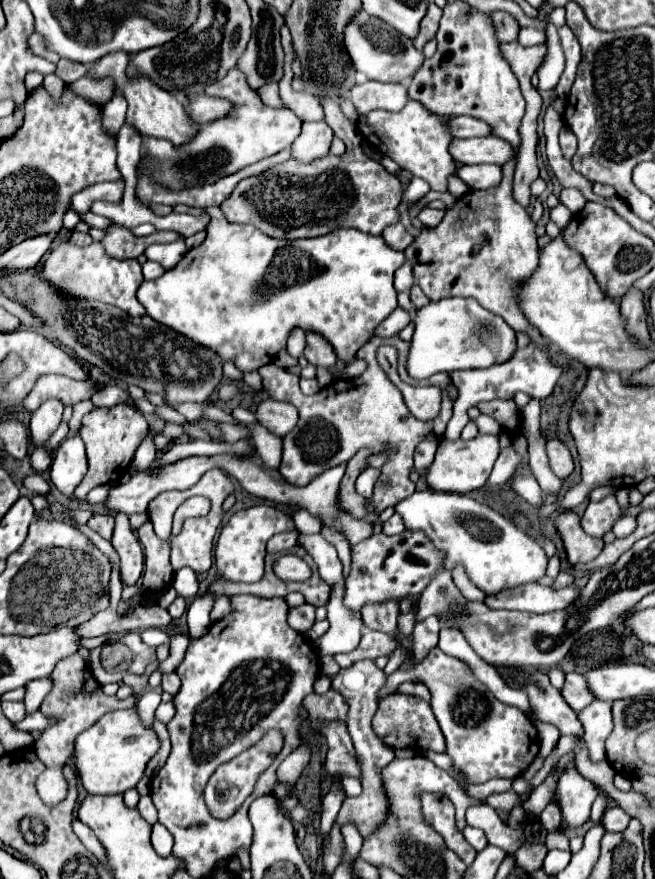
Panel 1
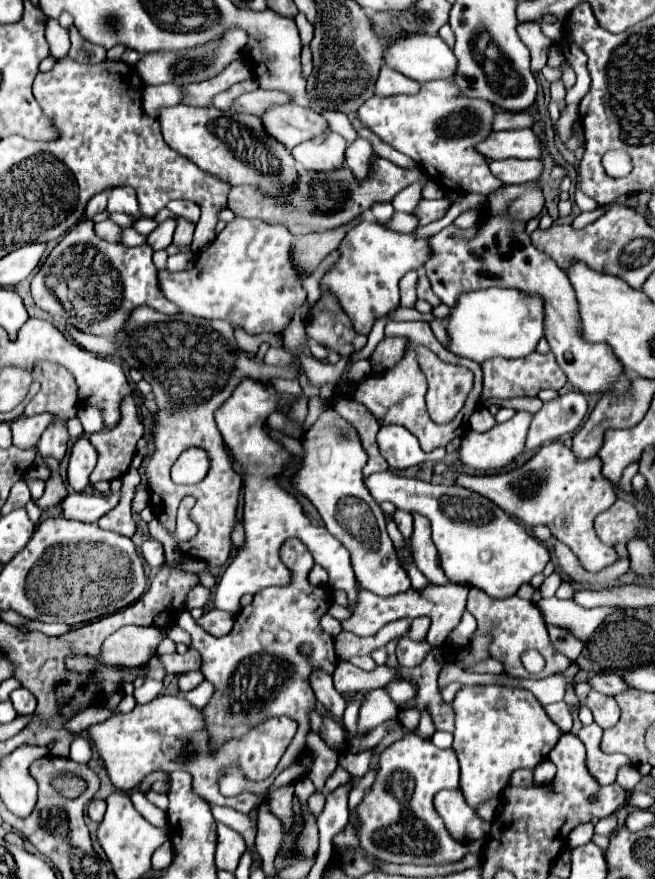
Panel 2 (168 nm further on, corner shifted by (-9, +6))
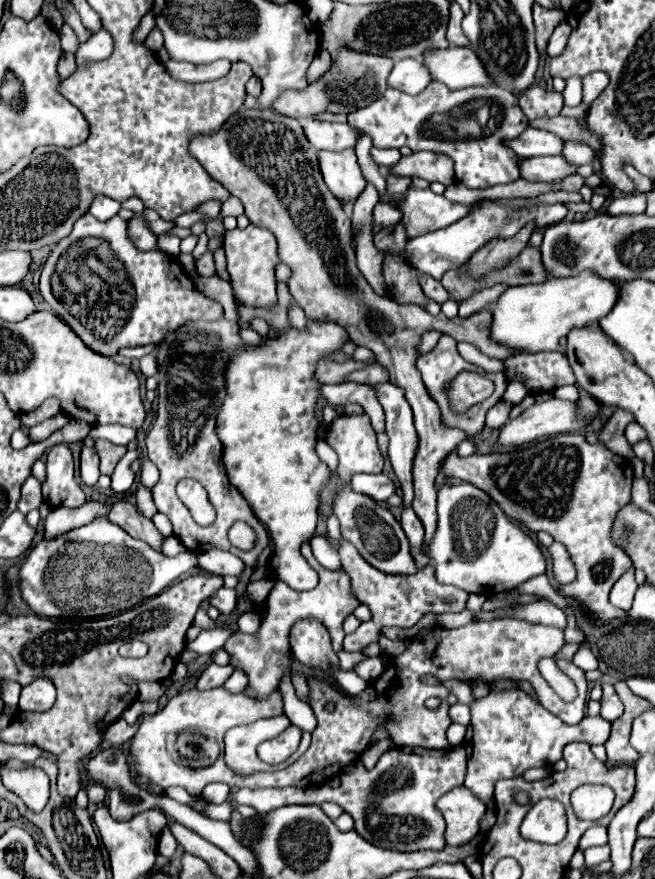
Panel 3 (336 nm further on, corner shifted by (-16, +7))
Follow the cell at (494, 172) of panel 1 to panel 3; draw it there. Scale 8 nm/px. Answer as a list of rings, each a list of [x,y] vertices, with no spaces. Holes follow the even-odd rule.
[[[562,155],[556,157],[530,157],[520,161],[520,177],[526,181],[556,181],[560,177],[572,175],[576,167],[568,165]]]

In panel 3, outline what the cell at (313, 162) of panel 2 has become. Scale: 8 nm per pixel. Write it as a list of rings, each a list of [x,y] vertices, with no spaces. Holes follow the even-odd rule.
[[[354,149],[318,151],[316,157],[320,161],[320,171],[328,189],[342,201],[342,205],[352,203],[366,185]]]

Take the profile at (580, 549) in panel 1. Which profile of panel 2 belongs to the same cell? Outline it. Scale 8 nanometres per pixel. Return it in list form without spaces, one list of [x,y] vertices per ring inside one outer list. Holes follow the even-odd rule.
[[[551,442],[541,446],[523,466],[503,474],[459,474],[457,484],[489,498],[529,526],[549,526],[551,534],[571,548],[585,570],[599,572],[617,560],[615,548],[605,546],[593,530],[597,506],[613,506],[617,500],[615,486],[601,474],[601,466],[599,456],[581,460],[563,442]]]

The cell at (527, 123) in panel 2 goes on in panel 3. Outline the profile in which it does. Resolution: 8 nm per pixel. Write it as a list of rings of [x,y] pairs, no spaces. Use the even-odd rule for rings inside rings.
[[[556,115],[556,117],[540,117],[540,119],[530,121],[530,125],[536,127],[536,129],[544,129],[544,131],[550,131],[550,133],[558,133],[558,137],[564,137],[564,139],[578,139],[578,141],[590,145],[596,151],[600,149],[598,139],[588,129],[582,131],[578,127],[576,119],[572,119],[572,117],[560,117],[560,115]]]

